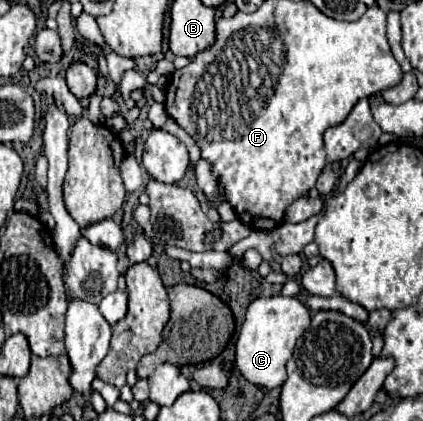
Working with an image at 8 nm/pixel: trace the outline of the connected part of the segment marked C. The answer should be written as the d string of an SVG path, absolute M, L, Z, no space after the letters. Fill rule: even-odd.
M258 297L248 305L246 321L236 341L236 365L240 373L254 385L274 389L286 381L286 363L294 353L294 345L310 325L308 307L296 297Z

